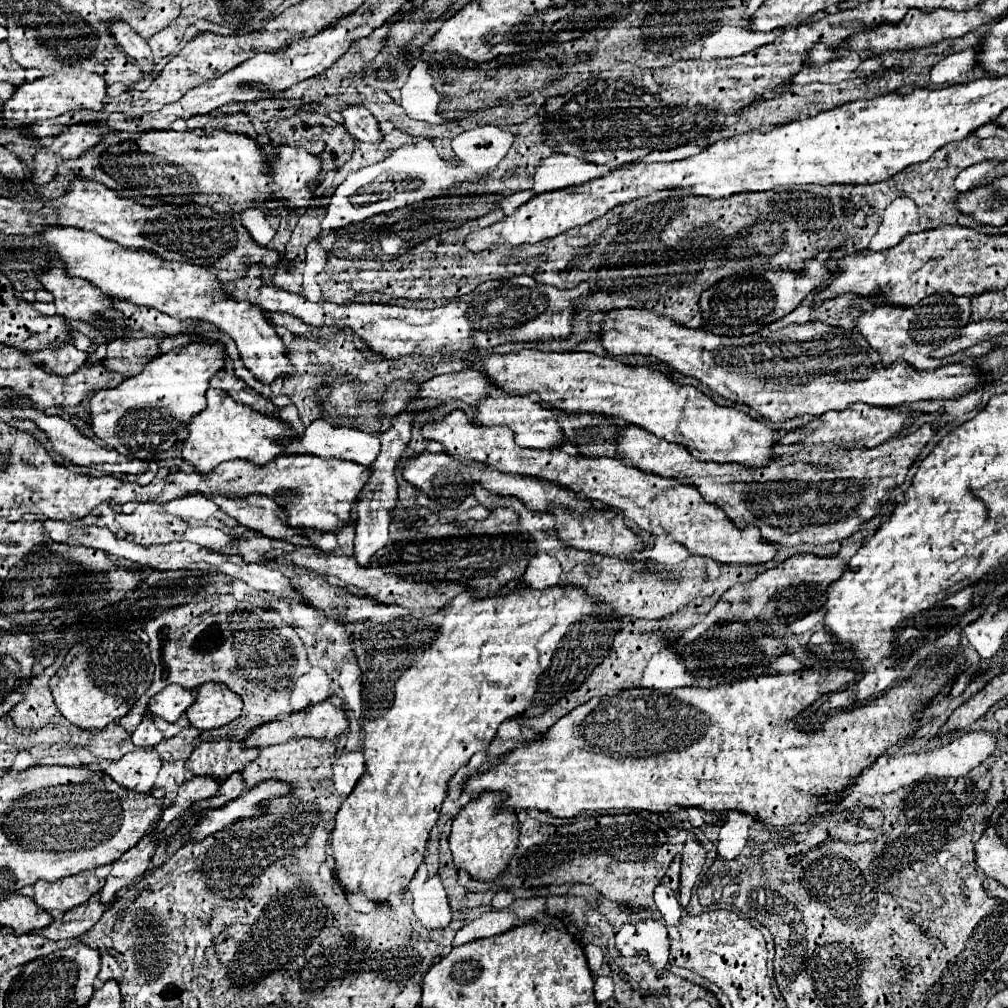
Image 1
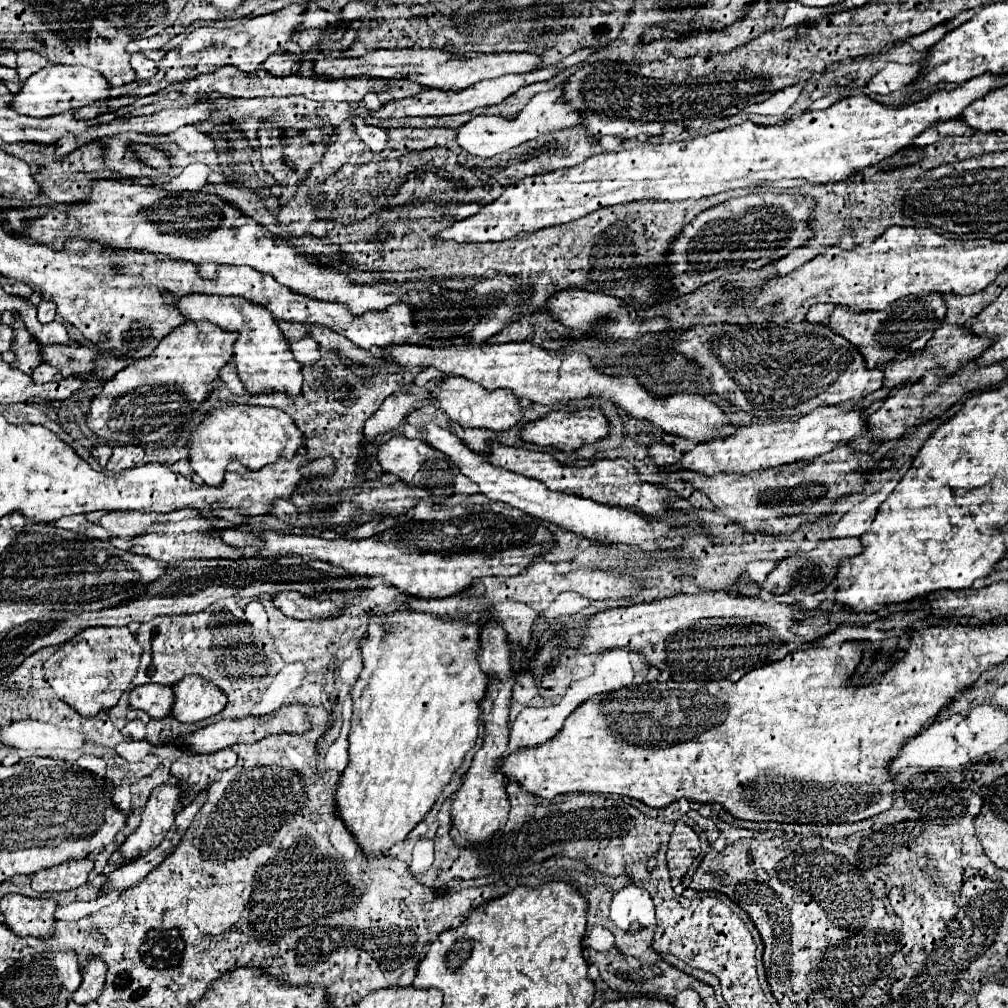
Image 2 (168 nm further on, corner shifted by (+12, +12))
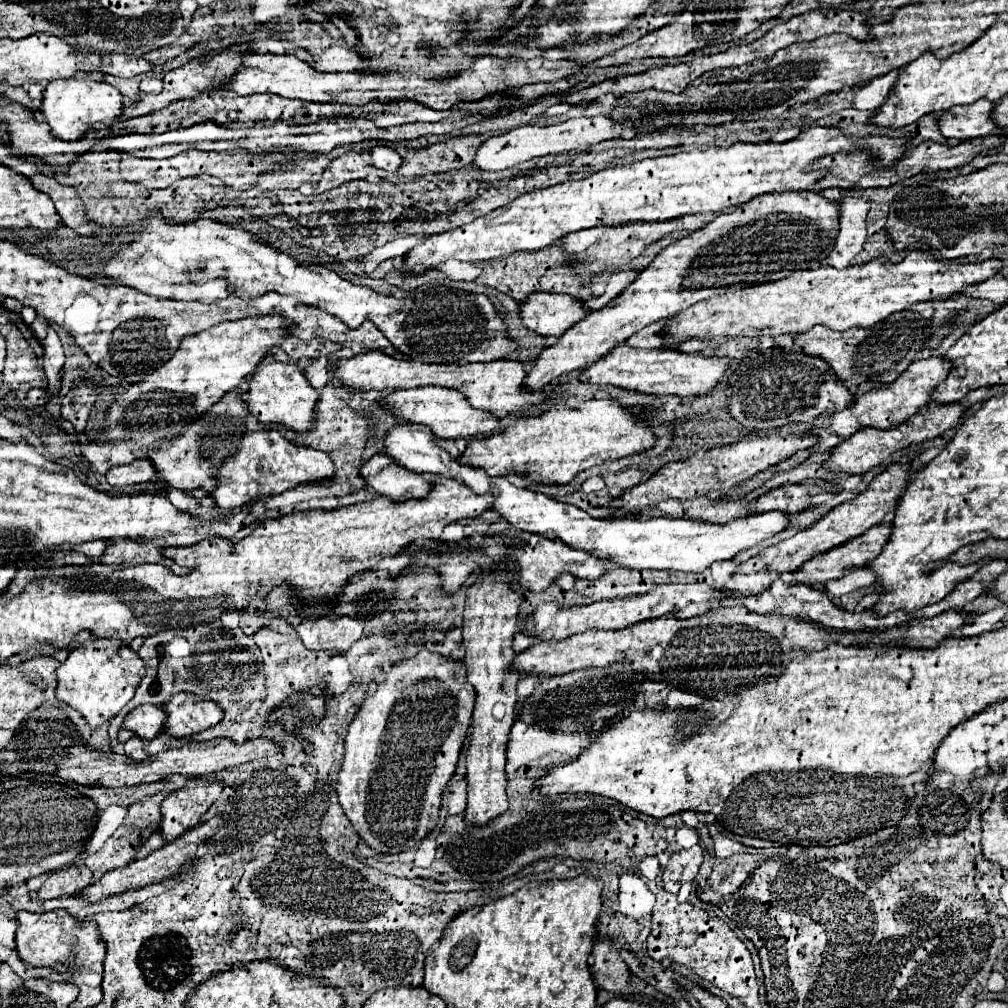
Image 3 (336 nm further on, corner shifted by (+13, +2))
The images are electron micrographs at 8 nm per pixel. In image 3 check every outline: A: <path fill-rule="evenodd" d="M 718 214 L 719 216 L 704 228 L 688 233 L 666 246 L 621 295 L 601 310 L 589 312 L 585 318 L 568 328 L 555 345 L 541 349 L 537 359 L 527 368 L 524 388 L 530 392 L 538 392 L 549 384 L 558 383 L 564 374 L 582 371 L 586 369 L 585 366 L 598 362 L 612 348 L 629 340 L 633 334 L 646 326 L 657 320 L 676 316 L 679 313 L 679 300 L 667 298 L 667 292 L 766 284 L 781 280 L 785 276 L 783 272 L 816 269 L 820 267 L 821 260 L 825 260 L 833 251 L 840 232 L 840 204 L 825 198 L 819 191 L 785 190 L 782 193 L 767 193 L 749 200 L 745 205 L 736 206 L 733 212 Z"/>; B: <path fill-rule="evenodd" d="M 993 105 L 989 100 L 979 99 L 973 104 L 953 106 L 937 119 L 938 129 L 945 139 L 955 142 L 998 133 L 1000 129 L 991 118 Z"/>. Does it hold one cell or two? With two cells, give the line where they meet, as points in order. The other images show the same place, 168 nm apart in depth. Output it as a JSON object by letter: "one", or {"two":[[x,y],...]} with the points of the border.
{"A":"one","B":"one"}

